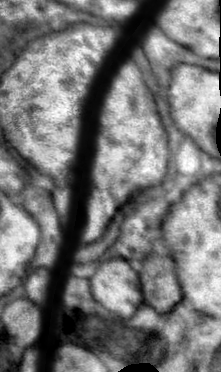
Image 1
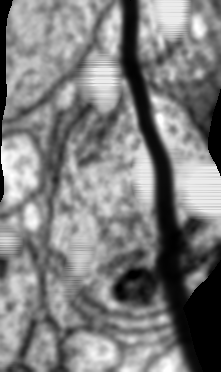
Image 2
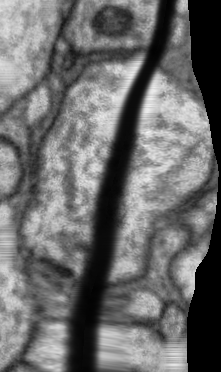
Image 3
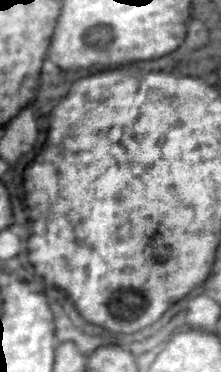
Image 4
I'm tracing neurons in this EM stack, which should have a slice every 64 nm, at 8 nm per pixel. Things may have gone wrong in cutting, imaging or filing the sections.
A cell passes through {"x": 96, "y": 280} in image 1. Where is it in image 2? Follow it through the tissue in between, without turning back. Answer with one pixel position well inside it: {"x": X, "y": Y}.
{"x": 87, "y": 353}

